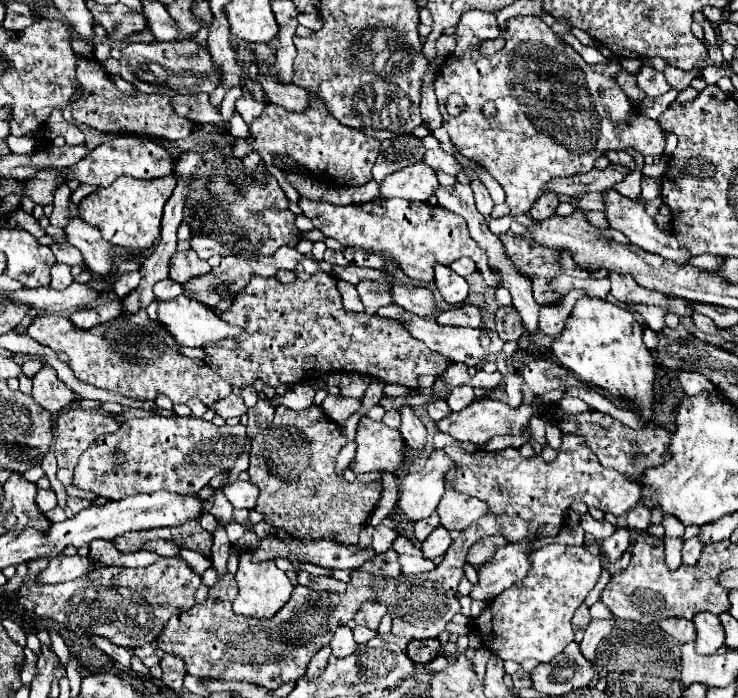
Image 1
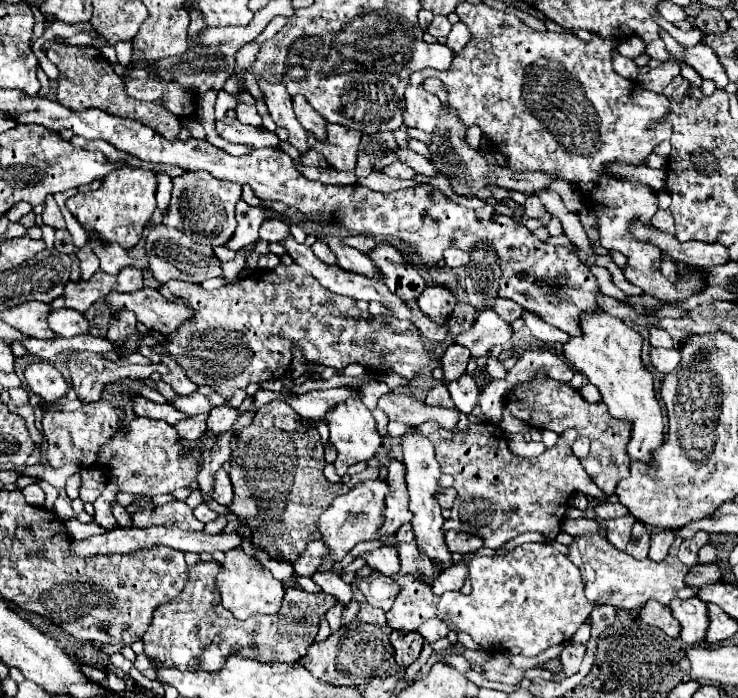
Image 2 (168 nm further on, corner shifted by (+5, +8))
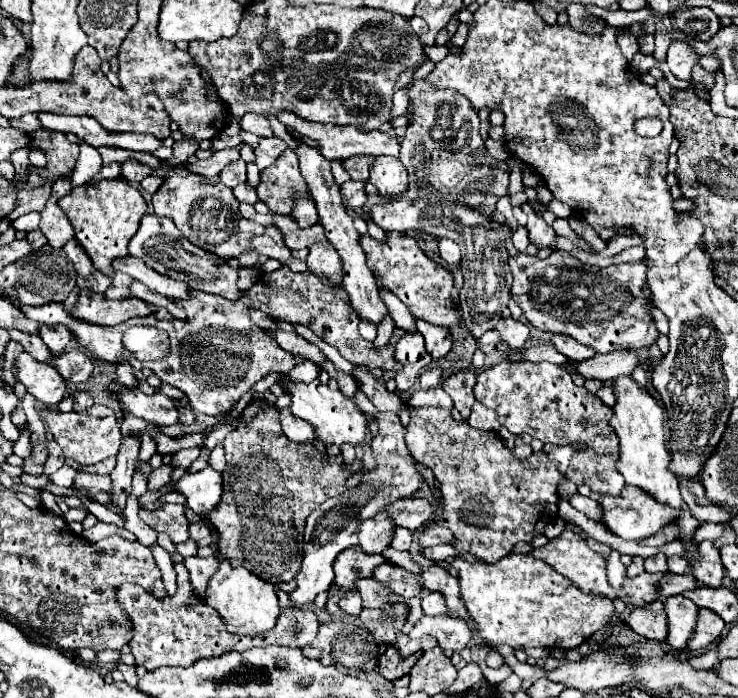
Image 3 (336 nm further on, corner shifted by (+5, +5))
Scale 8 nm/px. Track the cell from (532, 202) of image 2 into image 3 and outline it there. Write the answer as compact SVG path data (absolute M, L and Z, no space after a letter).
M532 207L528 209L528 223L526 223L526 227L530 231L530 241L536 247L554 247L556 245L556 233L554 233L554 229Z

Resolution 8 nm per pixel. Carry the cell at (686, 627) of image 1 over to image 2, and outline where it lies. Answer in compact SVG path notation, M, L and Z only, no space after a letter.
M648 600L648 604L644 604L644 608L640 608L638 616L640 616L640 620L646 622L648 626L656 626L656 628L664 630L670 638L678 638L680 624L678 624L678 620L672 616L672 612L670 612L668 606L656 604L656 600Z

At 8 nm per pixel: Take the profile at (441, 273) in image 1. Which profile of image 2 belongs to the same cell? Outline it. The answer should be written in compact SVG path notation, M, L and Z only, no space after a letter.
M432 286L426 288L420 296L418 296L418 308L434 322L444 324L444 320L452 314L456 306L454 294L444 288L444 286Z

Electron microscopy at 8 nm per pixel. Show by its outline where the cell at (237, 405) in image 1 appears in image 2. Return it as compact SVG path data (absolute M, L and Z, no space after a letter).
M192 392L188 396L176 396L174 400L166 400L172 408L180 410L182 414L186 416L196 416L200 412L210 412L212 410L212 404L208 402L206 396L198 394L198 392Z

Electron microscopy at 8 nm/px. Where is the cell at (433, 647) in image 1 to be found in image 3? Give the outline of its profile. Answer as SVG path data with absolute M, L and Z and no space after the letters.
M382 645L380 647L380 663L378 663L380 665L380 673L386 679L394 681L394 679L406 675L420 657L422 657L422 651L414 653L410 657L402 657L400 651L394 645Z

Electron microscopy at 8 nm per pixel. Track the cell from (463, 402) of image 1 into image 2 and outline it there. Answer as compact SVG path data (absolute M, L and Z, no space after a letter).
M462 374L460 378L452 380L448 384L448 390L450 390L450 396L452 396L452 400L460 412L470 414L476 408L480 390L476 386L476 380L470 374Z

